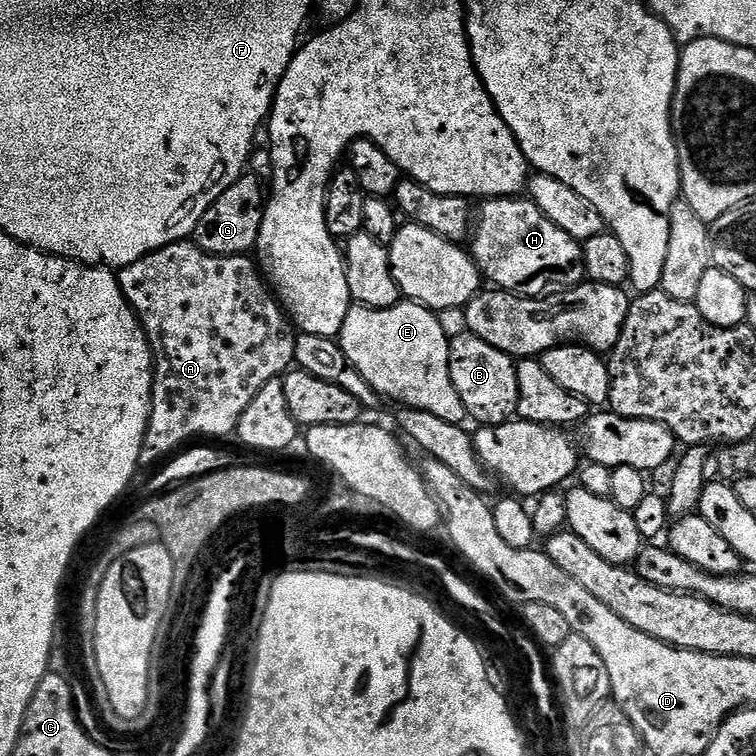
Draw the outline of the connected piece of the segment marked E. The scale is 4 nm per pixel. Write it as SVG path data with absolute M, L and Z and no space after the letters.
M401 302L393 308L366 308L353 306L346 314L346 322L342 326L338 343L346 358L366 378L369 386L376 391L377 397L397 400L397 405L406 408L426 410L430 414L442 418L442 422L463 425L466 413L462 406L462 398L458 398L458 390L454 390L454 382L450 382L450 366L448 365L448 335L442 330L439 315L433 309L415 302Z

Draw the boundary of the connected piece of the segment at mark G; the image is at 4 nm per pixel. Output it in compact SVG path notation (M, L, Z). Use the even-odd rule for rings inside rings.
M245 174L237 178L230 186L230 190L225 190L222 198L202 214L198 226L192 231L191 239L196 247L209 256L242 256L251 253L258 242L258 234L262 230L262 218L264 217L264 205L266 203L266 188L260 185L260 180L251 174Z

